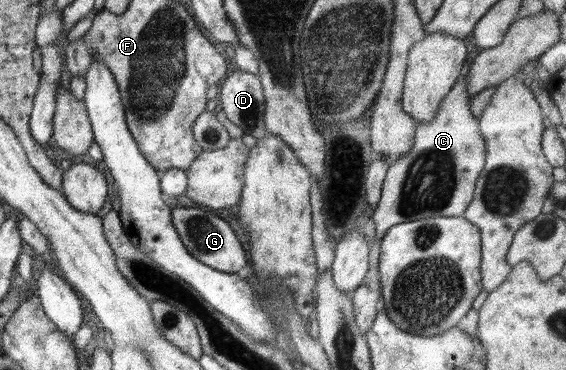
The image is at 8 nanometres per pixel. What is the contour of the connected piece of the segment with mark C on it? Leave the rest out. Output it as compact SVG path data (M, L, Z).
M459 78L443 98L435 118L429 122L419 122L413 148L389 165L382 184L378 207L370 216L377 228L377 236L383 238L390 226L428 219L436 216L463 217L475 192L475 182L484 169L486 150L480 134L478 119L471 112L470 96L467 92L467 78Z

